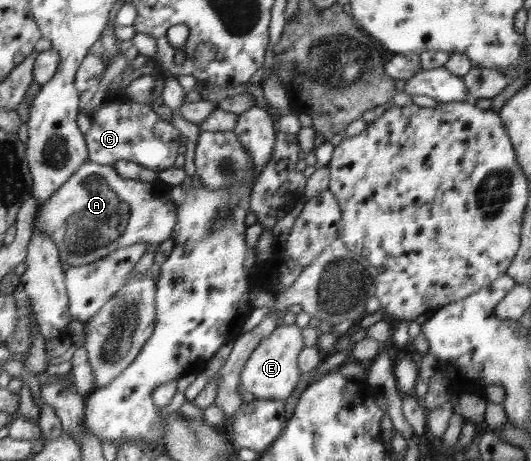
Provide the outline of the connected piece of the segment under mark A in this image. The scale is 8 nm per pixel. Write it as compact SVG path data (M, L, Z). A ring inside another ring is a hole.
M88 160L77 170L51 198L35 211L32 230L50 235L59 248L61 261L66 267L83 265L103 259L122 247L136 243L162 243L172 237L179 206L172 198L172 186L157 180L151 182L127 179L113 166L97 164Z

